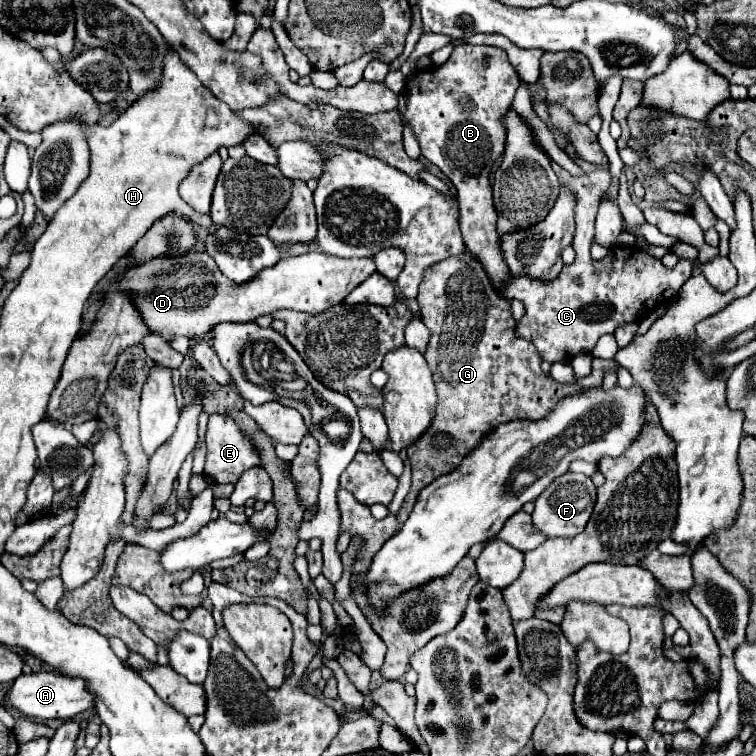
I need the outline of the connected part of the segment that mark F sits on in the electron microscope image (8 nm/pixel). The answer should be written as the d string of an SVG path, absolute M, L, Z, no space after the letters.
M568 472L556 478L556 482L552 482L552 486L548 486L548 490L544 490L544 494L540 494L540 498L534 500L536 508L532 512L532 522L536 530L540 530L540 534L544 534L546 538L558 538L558 536L572 538L584 530L594 510L594 502L596 502L596 486L592 484L592 480L584 474Z

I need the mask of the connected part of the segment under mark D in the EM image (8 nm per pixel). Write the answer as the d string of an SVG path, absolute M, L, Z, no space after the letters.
M190 252L182 258L156 258L152 262L146 262L130 270L120 286L126 292L132 292L132 298L136 300L136 306L144 322L148 324L148 328L170 342L174 336L202 338L210 332L214 324L252 322L258 316L272 314L274 310L280 310L280 308L290 308L290 310L306 312L306 314L320 314L328 310L330 306L344 302L344 298L374 272L376 272L376 266L372 258L336 258L336 256L326 256L320 252L310 252L302 256L282 258L276 266L266 268L262 274L254 276L250 282L234 284L232 280L224 278L224 274L220 274L216 262L212 262L212 256L208 252Z

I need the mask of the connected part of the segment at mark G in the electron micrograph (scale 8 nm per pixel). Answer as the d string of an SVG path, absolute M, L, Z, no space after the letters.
M468 250L434 264L426 272L418 304L422 322L430 330L426 360L434 374L438 406L428 430L408 448L412 488L396 514L400 526L410 516L420 490L438 476L456 470L464 456L494 432L500 422L542 420L562 398L598 388L608 372L618 372L620 368L616 360L594 358L592 372L580 378L578 384L560 384L546 378L536 348L514 334L516 320L510 316L510 302L496 294L484 266Z

